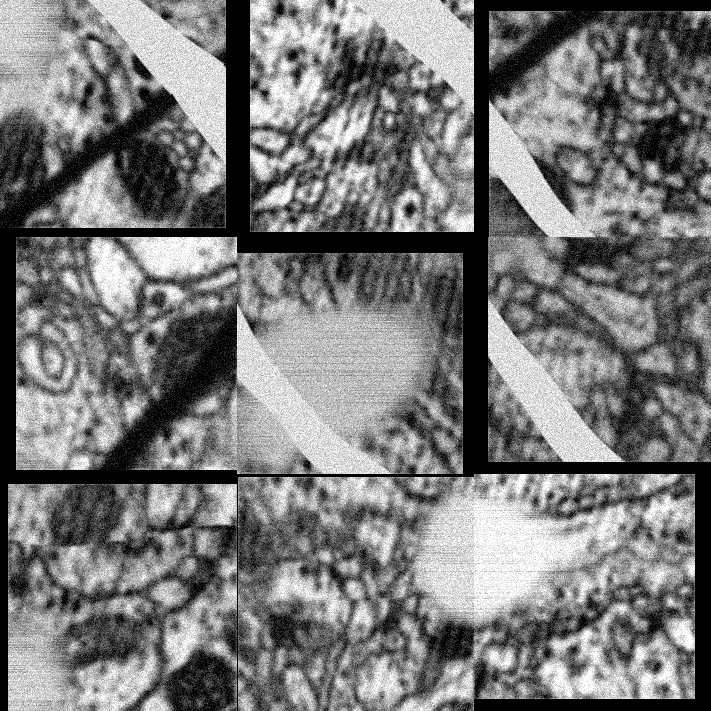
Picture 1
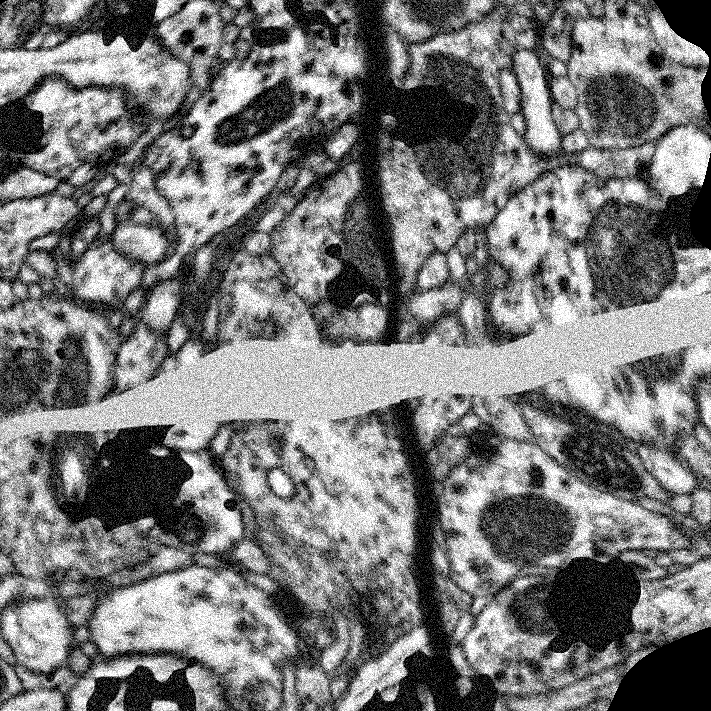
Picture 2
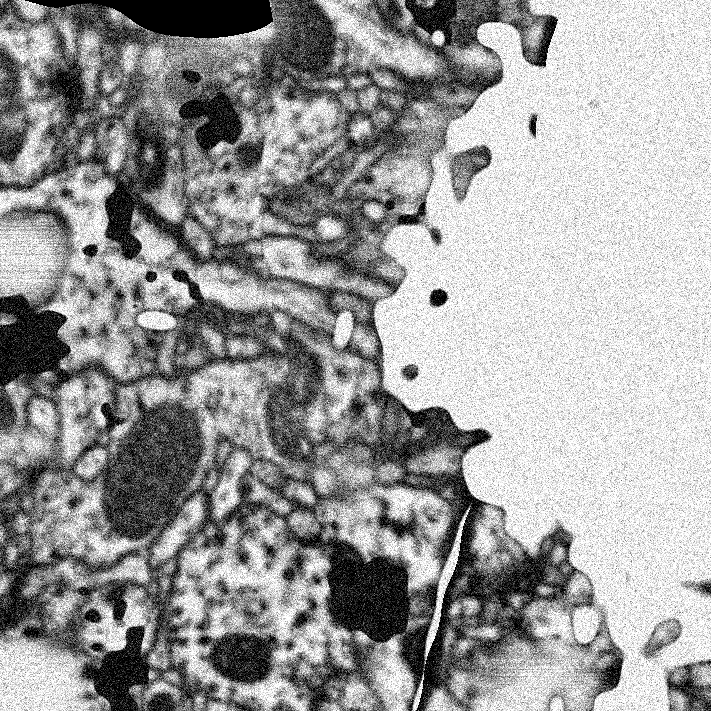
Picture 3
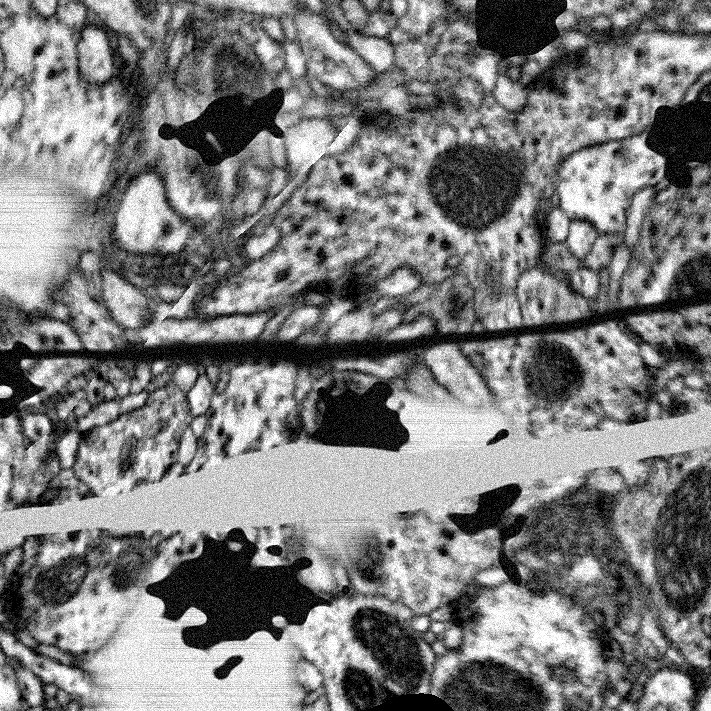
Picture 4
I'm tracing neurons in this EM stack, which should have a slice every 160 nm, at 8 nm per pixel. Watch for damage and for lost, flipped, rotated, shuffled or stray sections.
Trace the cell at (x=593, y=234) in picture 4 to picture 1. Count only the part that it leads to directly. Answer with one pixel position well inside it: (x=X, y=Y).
(x=119, y=281)

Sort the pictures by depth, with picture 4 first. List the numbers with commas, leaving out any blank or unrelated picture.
4, 1, 3, 2

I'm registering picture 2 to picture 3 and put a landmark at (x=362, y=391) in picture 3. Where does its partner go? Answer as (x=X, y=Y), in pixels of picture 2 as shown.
(x=321, y=260)

